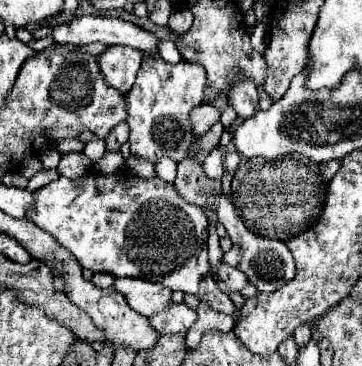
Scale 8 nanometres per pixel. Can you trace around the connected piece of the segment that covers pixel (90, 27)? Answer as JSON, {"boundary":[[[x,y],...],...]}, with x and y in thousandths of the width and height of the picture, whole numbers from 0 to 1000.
{"boundary":[[[227,44],[188,66],[160,66],[144,77],[138,98],[160,120],[204,120],[232,126],[254,115],[282,120],[343,120],[365,126],[403,148],[431,148],[436,109],[425,93],[381,77],[376,66],[359,66],[331,49],[298,49],[298,44]]]}

